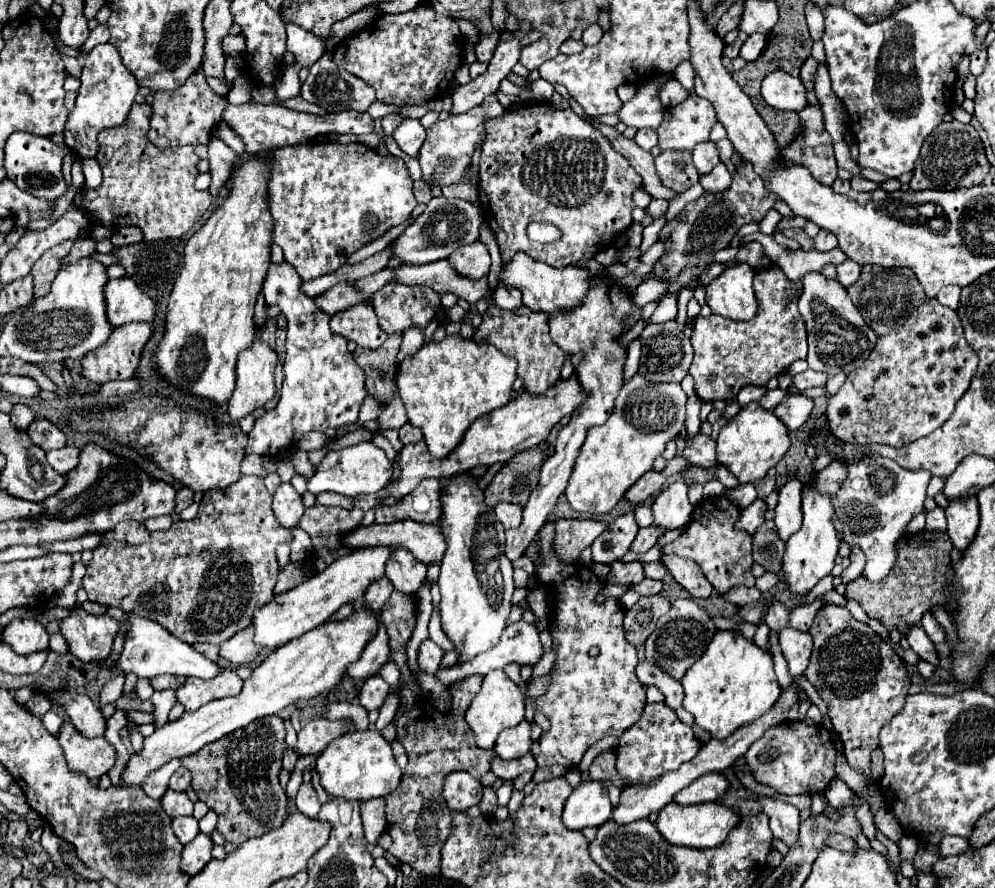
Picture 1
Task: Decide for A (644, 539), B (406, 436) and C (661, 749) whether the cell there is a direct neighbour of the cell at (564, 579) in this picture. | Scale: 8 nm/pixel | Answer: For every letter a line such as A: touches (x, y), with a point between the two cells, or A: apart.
A: apart
B: apart
C: touches (636, 722)

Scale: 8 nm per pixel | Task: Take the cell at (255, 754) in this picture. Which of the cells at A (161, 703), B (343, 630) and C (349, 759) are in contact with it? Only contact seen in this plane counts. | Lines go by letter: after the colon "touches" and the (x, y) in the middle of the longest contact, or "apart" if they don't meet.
A: apart
B: touches (230, 734)
C: apart

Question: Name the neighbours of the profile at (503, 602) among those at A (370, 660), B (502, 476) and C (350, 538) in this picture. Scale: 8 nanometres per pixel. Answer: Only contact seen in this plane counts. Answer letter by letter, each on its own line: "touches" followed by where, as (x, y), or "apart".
A: apart
B: touches (486, 503)
C: touches (445, 540)

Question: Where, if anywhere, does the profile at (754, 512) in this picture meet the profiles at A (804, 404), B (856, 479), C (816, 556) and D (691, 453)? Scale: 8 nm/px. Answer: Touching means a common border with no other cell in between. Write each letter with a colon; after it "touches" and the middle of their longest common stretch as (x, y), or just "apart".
A: apart
B: apart
C: apart
D: apart

